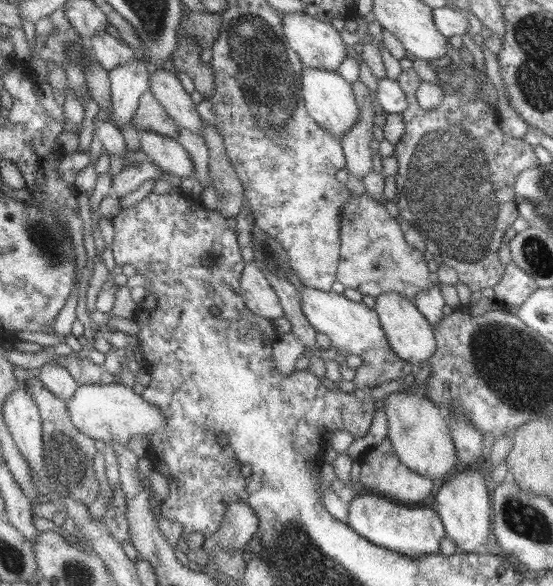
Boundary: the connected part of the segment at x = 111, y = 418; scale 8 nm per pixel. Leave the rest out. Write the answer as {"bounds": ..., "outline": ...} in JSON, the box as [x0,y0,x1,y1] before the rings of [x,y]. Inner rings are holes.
{"bounds":[65,382,164,446],"outline":[[[115,382],[79,385],[65,403],[72,426],[80,434],[104,444],[127,446],[130,437],[144,436],[148,439],[164,426],[164,419],[157,406],[151,406],[131,388]]]}

